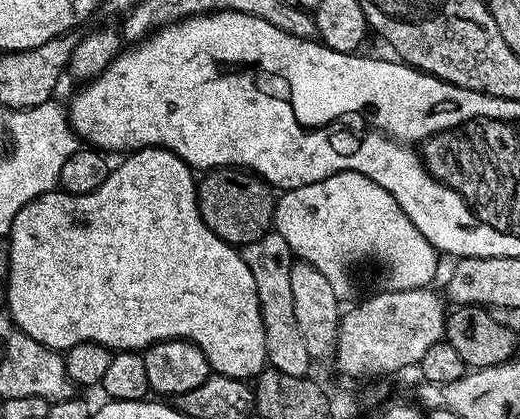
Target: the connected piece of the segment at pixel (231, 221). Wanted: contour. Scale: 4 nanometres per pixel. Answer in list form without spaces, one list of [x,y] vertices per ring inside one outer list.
[[[221,168],[207,171],[199,179],[196,195],[198,212],[202,212],[206,228],[210,228],[214,236],[232,246],[243,248],[254,244],[254,240],[266,236],[273,229],[276,221],[277,195],[273,187],[250,170]]]

